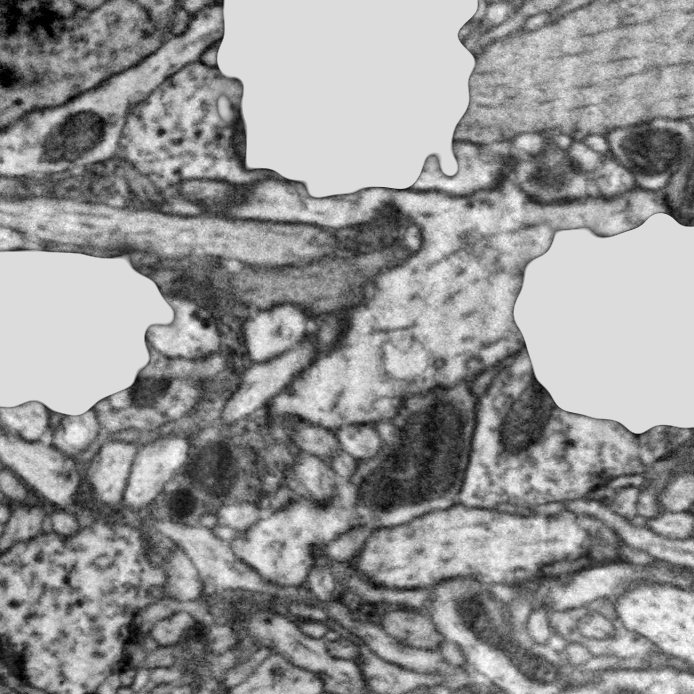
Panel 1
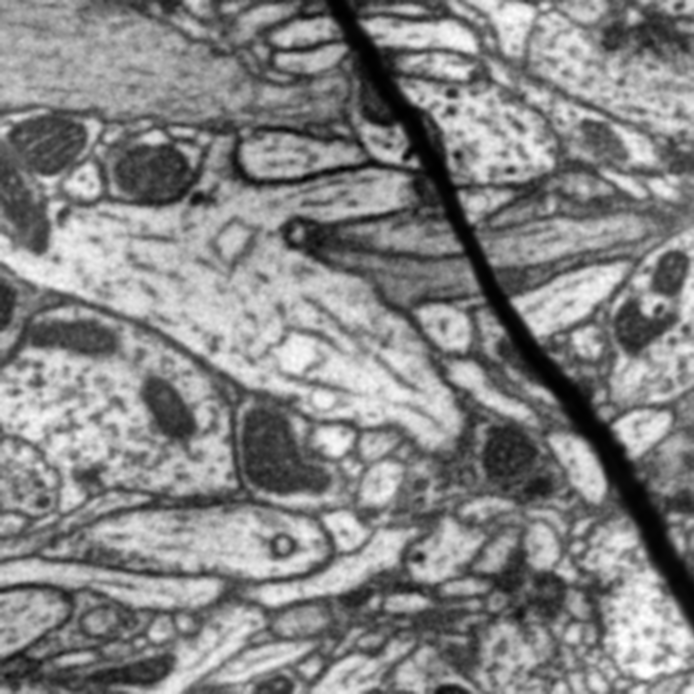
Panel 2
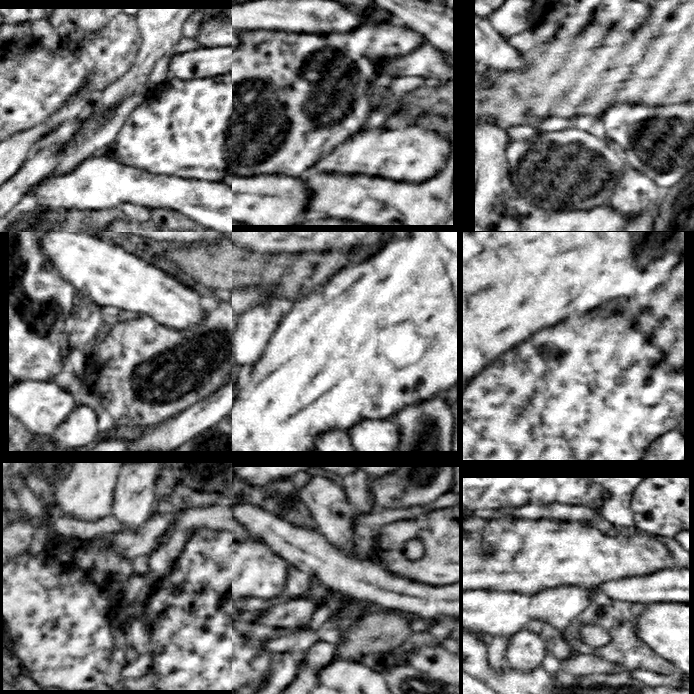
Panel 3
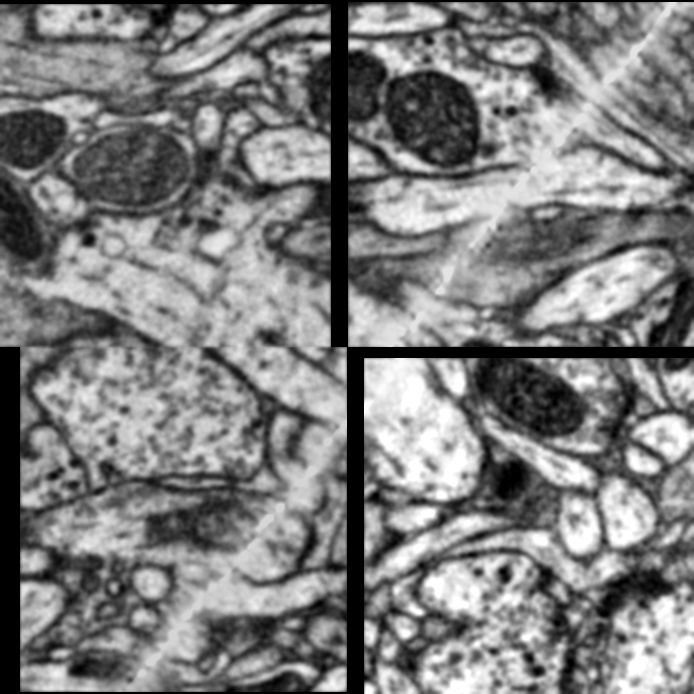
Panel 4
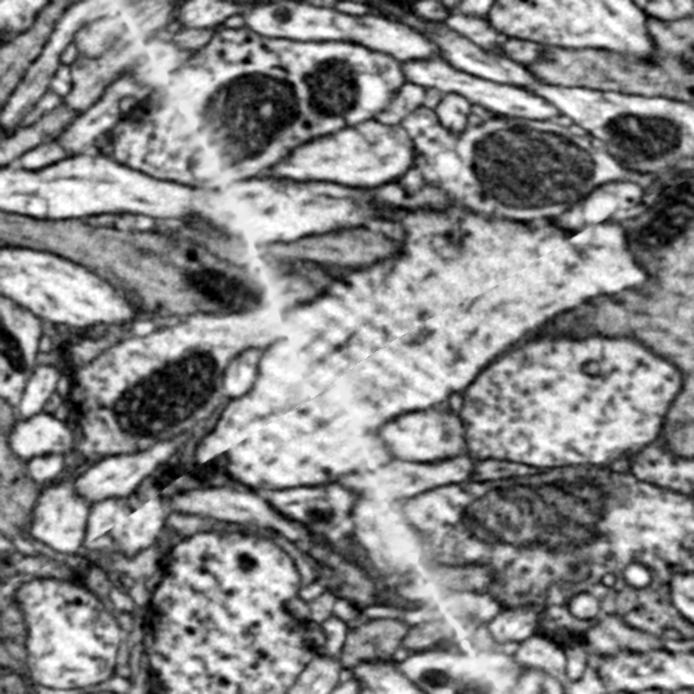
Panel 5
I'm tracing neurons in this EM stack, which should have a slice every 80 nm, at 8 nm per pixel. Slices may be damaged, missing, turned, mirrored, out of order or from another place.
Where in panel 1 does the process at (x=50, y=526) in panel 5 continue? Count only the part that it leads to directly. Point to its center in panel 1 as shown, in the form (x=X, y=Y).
(x=111, y=467)

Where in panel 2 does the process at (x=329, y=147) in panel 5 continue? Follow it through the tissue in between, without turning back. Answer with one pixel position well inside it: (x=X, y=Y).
(x=275, y=155)

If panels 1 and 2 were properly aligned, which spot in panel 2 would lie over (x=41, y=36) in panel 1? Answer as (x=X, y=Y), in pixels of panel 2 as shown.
(x=636, y=45)

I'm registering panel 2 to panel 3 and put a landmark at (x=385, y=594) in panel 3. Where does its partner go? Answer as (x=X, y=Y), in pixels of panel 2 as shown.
(x=311, y=585)

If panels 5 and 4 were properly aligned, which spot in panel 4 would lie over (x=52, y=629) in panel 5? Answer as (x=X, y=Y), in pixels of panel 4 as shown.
(x=670, y=645)

